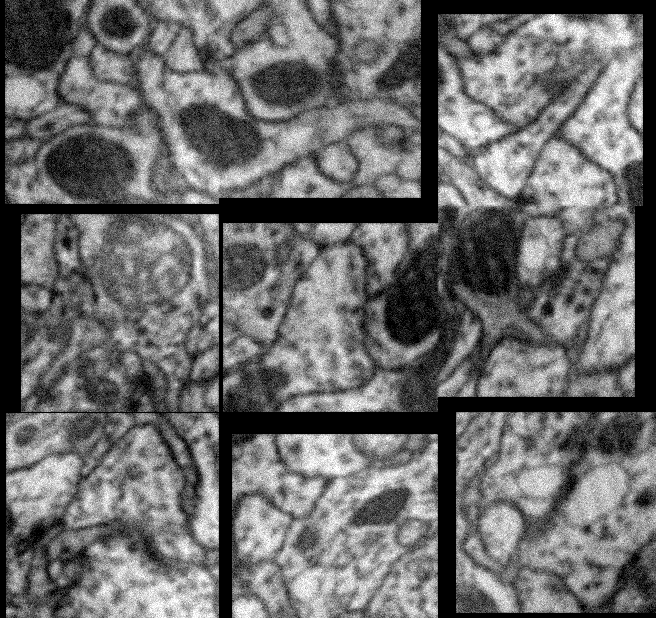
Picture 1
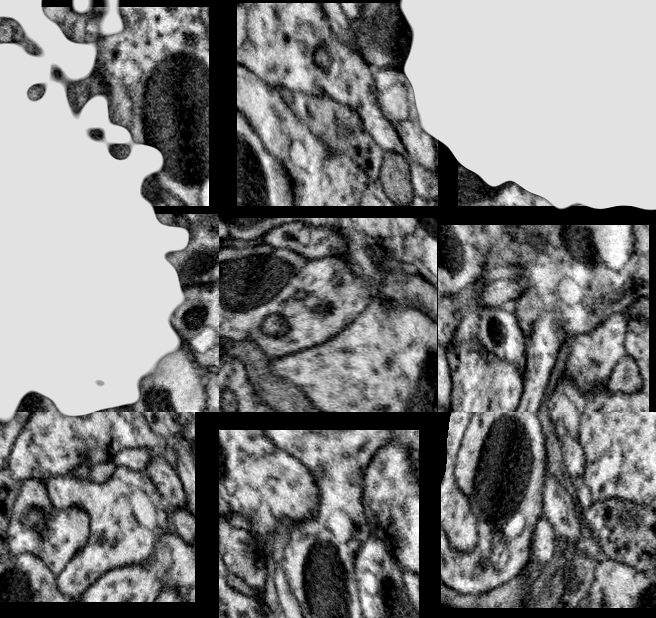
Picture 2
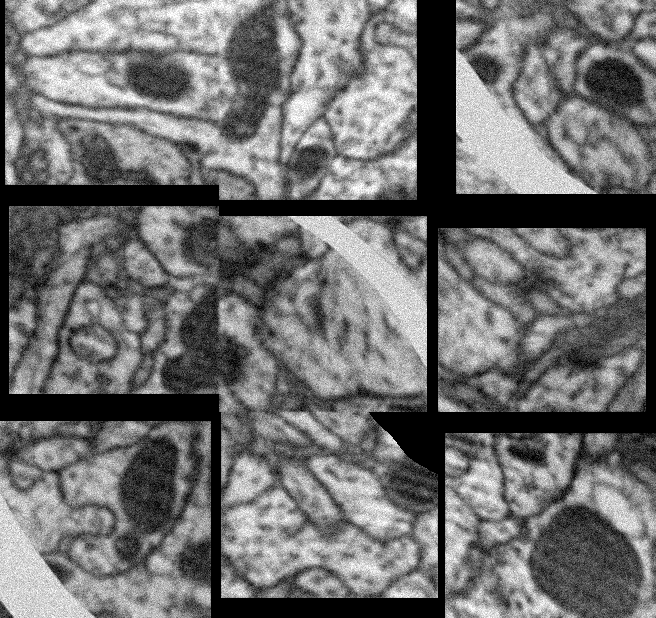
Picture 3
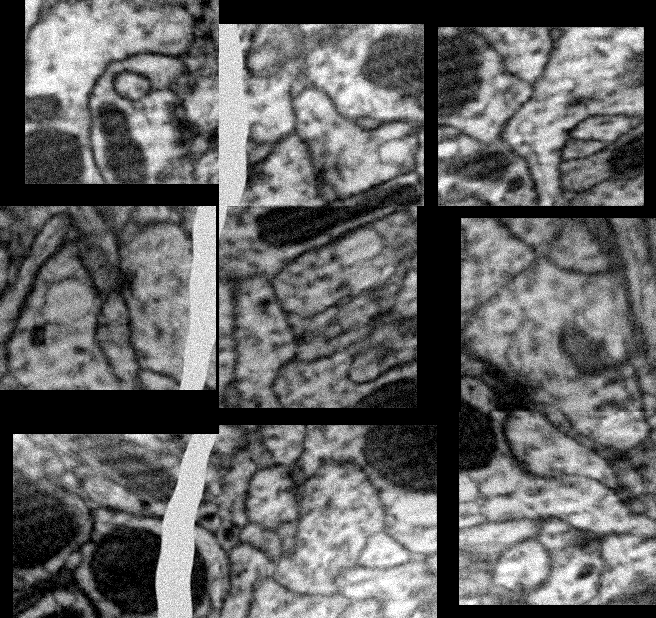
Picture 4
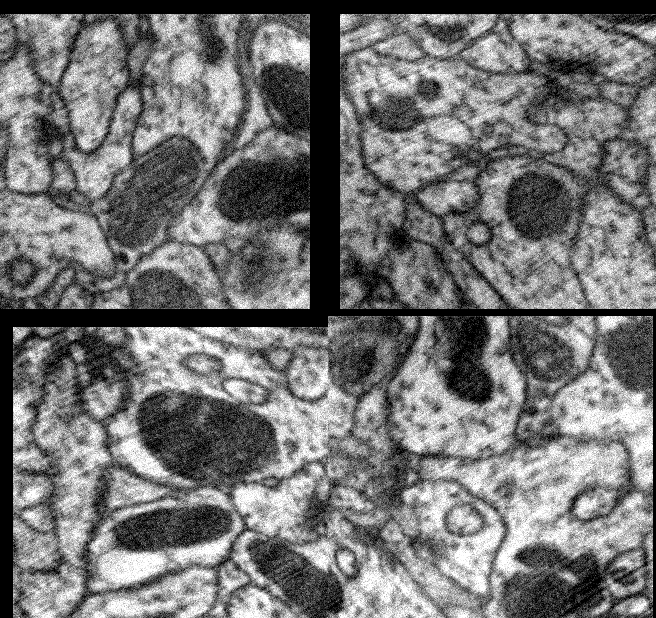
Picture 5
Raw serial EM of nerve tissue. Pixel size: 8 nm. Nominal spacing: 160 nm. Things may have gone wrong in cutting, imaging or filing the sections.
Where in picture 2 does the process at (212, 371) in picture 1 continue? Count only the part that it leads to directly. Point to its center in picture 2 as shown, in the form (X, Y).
(171, 487)

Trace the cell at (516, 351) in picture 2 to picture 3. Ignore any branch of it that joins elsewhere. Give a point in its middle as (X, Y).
(537, 93)

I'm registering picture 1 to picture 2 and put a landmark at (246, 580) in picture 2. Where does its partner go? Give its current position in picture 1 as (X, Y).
(490, 432)

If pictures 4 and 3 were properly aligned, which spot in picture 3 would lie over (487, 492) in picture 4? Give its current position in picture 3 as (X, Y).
(594, 485)

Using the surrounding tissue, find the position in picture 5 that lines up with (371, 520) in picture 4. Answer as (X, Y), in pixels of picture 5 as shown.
(597, 288)

